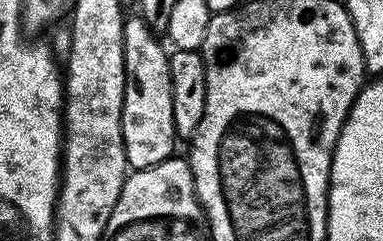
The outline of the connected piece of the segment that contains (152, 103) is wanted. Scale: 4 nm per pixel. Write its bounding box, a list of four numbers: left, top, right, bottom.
[121,16,177,170]

